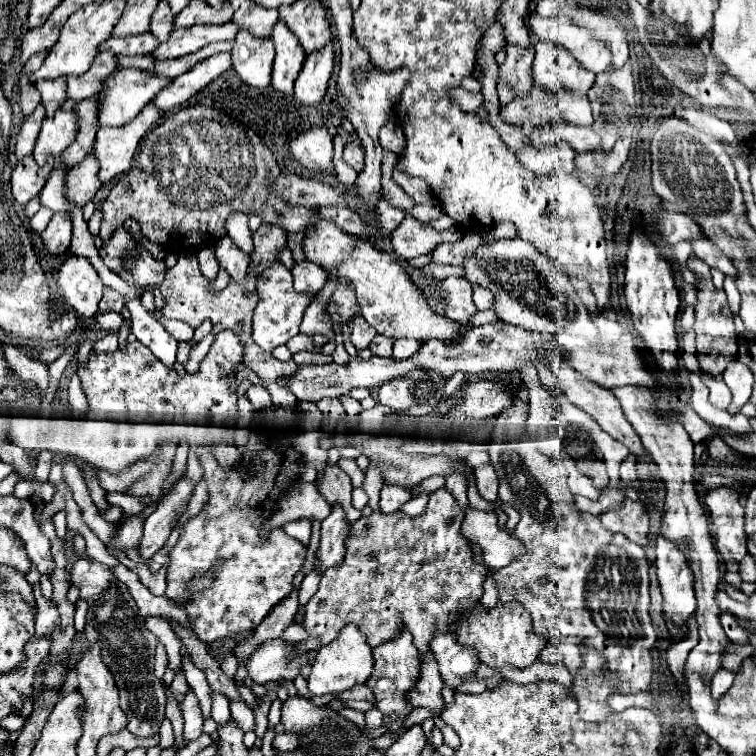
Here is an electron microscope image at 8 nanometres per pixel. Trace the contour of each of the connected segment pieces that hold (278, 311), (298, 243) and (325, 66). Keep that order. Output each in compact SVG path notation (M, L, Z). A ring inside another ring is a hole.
M275 261L275 265L263 269L263 275L259 275L257 293L259 293L259 303L257 303L255 315L253 315L253 339L257 341L257 345L263 351L273 351L275 347L285 345L291 337L301 333L299 325L303 321L303 313L311 305L315 295L297 293L293 289L291 271L283 263L277 263L277 261Z
M303 231L287 233L287 247L291 249L295 261L305 261L305 257L303 257Z
M327 43L317 53L309 53L295 81L295 97L307 105L319 103L327 91L333 67L335 67L333 43Z

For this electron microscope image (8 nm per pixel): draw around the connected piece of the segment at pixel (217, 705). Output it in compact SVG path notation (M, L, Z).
M211 691L211 717L217 721L217 725L223 725L231 719L229 713L229 701L221 693Z

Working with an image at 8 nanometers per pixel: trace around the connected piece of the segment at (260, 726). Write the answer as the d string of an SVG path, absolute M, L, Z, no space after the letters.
M235 679L235 681L239 683L239 693L241 693L243 701L253 711L253 717L255 717L255 735L257 735L257 739L261 739L265 735L265 731L267 731L267 725L269 725L267 713L269 713L269 707L271 707L271 699L267 695L255 697L249 687L245 687L239 679Z

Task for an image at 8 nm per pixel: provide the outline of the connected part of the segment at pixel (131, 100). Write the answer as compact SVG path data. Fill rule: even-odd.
M121 69L107 81L107 91L101 93L99 125L121 127L135 119L141 109L157 97L173 79L153 75L141 69Z

